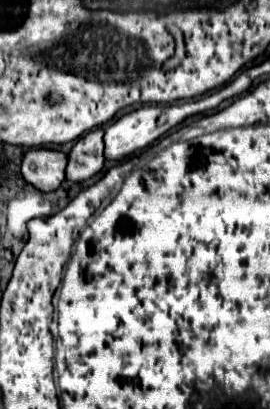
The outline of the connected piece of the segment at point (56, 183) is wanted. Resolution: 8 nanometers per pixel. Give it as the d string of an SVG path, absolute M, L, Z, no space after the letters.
M30 149L22 159L22 175L38 191L50 193L60 187L66 171L66 155L54 149Z

